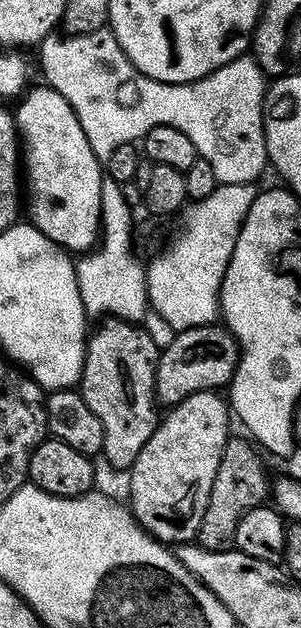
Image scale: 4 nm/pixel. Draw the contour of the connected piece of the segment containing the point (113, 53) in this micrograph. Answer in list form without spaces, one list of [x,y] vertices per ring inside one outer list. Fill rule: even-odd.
[[[110,29],[92,31],[89,35],[52,33],[37,44],[38,51],[39,67],[47,78],[44,79],[46,86],[61,93],[61,97],[73,105],[73,113],[77,113],[77,121],[81,121],[81,129],[85,129],[85,141],[89,141],[89,149],[93,149],[101,161],[107,160],[117,145],[142,140],[143,134],[157,125],[173,125],[173,129],[181,129],[181,133],[193,141],[199,158],[209,161],[219,184],[254,184],[258,175],[268,170],[263,96],[267,94],[269,83],[250,54],[238,55],[233,61],[221,65],[221,69],[192,83],[162,83],[137,70],[133,61],[125,57],[117,37]]]

